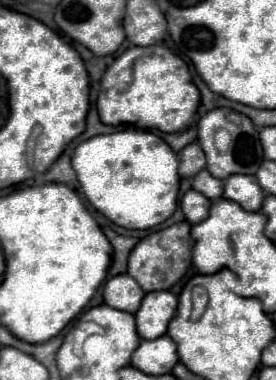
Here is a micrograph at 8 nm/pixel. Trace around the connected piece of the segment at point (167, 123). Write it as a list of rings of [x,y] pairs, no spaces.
[[[164,45],[128,47],[106,69],[100,81],[98,115],[106,125],[134,125],[138,129],[158,129],[162,133],[182,131],[192,123],[200,103],[200,91],[192,83],[188,63]]]

